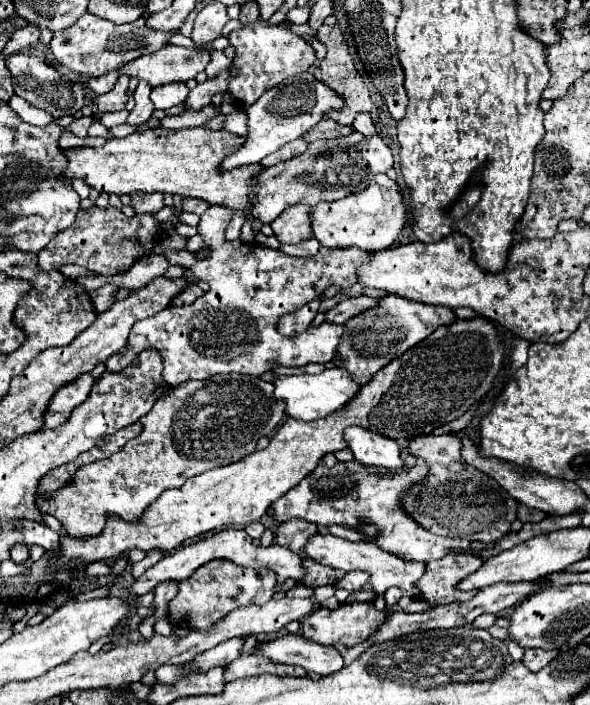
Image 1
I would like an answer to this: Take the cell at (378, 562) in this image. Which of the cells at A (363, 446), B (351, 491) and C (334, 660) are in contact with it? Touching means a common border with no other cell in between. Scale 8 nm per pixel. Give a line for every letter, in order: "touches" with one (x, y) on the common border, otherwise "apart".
A: apart
B: touches (395, 555)
C: apart

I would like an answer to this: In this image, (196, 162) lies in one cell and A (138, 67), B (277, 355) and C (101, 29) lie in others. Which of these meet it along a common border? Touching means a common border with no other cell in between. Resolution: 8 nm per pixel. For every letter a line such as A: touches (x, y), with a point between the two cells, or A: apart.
A: apart
B: touches (223, 206)
C: apart

